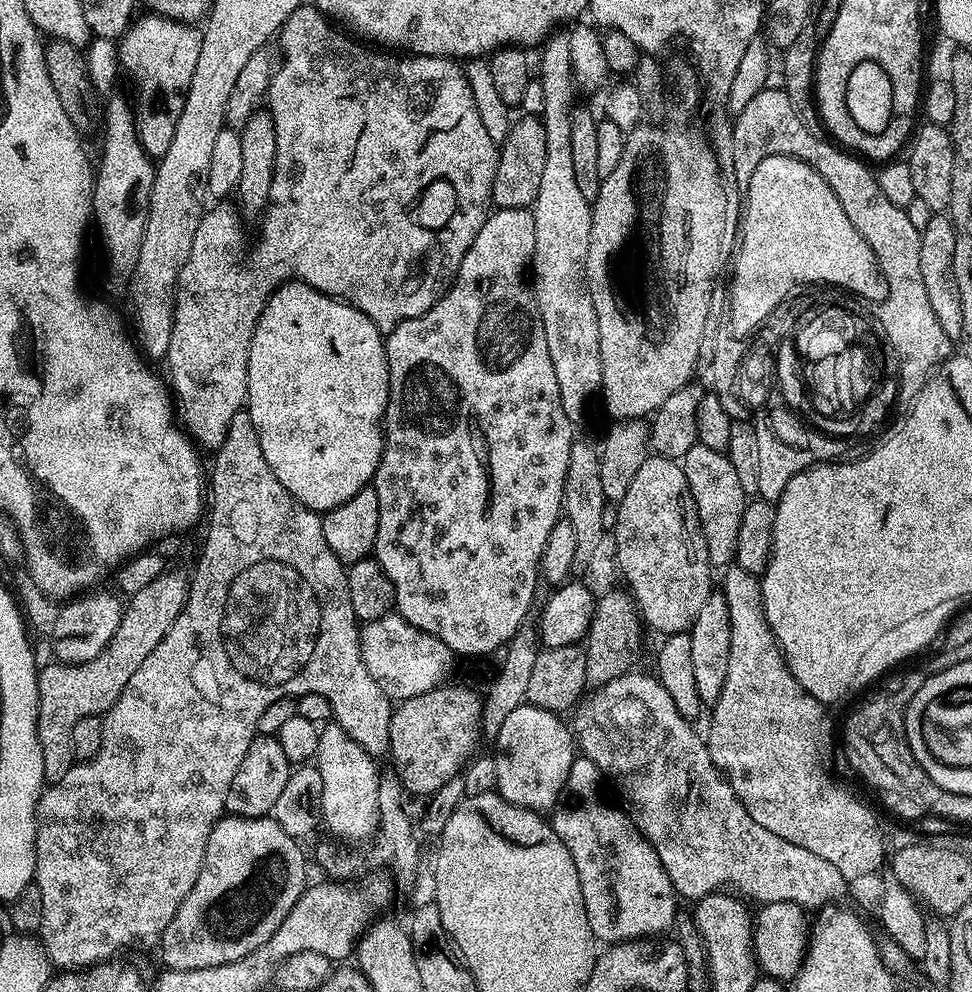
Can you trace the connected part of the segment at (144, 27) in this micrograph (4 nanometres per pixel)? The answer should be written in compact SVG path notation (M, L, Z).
M144 14L124 33L118 44L121 65L129 68L140 83L140 101L135 101L136 129L138 136L149 156L159 158L170 150L178 118L182 118L182 106L186 106L186 94L190 90L190 78L194 78L194 65L198 63L198 53L202 50L203 31L195 23L171 20L165 16Z

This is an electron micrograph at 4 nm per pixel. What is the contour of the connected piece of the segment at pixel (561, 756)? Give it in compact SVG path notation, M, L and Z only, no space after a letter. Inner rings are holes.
M525 702L518 706L518 710L514 710L507 716L506 722L502 722L502 730L498 730L494 738L496 744L494 752L498 766L496 792L502 798L506 798L506 802L541 814L551 813L552 809L561 803L570 766L578 758L578 748L574 743L573 729L569 725L567 728L560 720L563 719L557 713L547 712Z

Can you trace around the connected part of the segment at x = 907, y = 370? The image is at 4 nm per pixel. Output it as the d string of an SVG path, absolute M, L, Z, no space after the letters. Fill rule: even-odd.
M763 88L748 103L746 110L735 113L734 120L736 125L730 138L735 142L734 178L740 185L747 185L758 162L771 156L792 156L806 162L823 178L826 186L834 190L834 198L842 202L846 218L850 218L854 230L858 230L858 234L866 238L870 250L874 250L888 287L888 297L880 301L884 305L884 324L880 328L888 328L888 336L892 336L893 344L901 352L894 360L899 391L909 392L909 397L914 398L927 382L930 372L939 368L954 352L954 344L948 340L946 330L942 330L938 318L934 318L926 285L922 282L922 261L918 258L920 229L911 224L905 209L894 206L894 202L889 202L886 194L882 194L876 172L868 169L871 167L859 155L837 146L823 135L806 130L806 122L798 118L783 89Z

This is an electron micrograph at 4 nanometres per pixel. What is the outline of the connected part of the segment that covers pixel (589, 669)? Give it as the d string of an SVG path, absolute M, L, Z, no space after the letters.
M609 590L596 601L596 609L592 615L592 621L588 627L588 635L582 641L584 657L586 658L585 685L589 689L601 688L606 682L614 682L614 678L622 678L627 672L633 671L632 651L636 648L636 631L642 628L642 621L638 615L638 609L629 593L621 590Z

